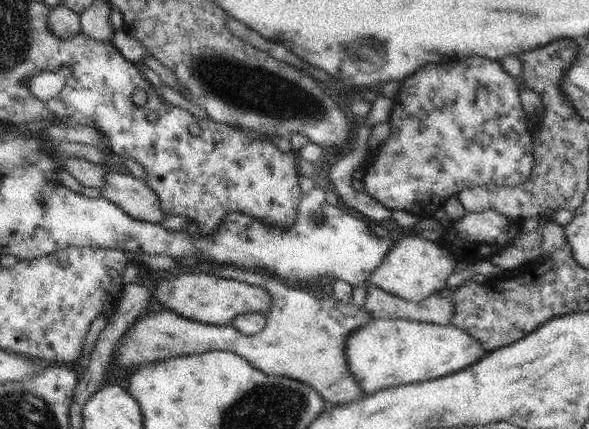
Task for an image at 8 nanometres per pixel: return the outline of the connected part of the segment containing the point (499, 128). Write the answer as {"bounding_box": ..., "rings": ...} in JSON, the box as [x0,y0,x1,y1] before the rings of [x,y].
{"bounding_box":[362,57,535,218],"rings":[[[466,57],[454,63],[444,63],[444,65],[424,65],[424,69],[418,69],[410,79],[406,79],[398,91],[398,95],[393,100],[392,115],[389,123],[392,132],[388,140],[382,145],[375,154],[371,164],[364,167],[365,175],[362,179],[364,183],[364,192],[373,199],[376,199],[388,210],[403,210],[412,213],[420,218],[434,217],[435,212],[444,207],[445,202],[453,196],[458,196],[464,189],[475,186],[497,186],[514,188],[529,181],[532,171],[535,167],[533,135],[528,130],[528,115],[525,113],[518,90],[518,80],[511,77],[500,67],[498,61],[486,59],[486,57]]]}

